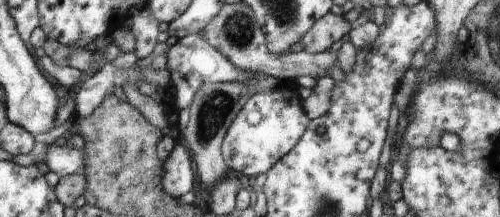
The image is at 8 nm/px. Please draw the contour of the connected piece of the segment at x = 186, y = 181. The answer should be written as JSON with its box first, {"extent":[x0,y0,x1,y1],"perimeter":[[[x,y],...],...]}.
{"extent":[163,142,193,199],"perimeter":[[[175,142],[169,158],[163,164],[163,168],[166,168],[163,184],[166,186],[167,192],[171,193],[171,196],[180,199],[193,188],[191,160],[187,156],[187,150],[183,146],[179,146],[179,142]]]}

